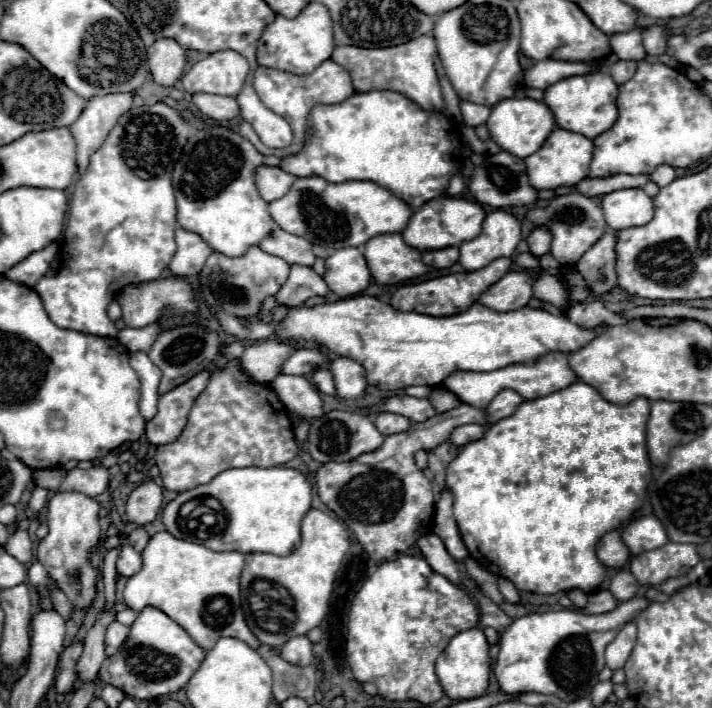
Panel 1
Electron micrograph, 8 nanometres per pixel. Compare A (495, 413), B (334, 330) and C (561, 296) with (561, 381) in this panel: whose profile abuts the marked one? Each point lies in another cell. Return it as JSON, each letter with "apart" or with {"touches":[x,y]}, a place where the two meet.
{"A":{"touches":[501,391]},"B":{"touches":[503,366]},"C":"apart"}

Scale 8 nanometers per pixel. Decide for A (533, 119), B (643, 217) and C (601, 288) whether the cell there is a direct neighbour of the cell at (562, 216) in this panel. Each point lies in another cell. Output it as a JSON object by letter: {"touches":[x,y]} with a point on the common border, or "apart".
{"A":"apart","B":{"touches":[603,213]},"C":{"touches":[591,246]}}

